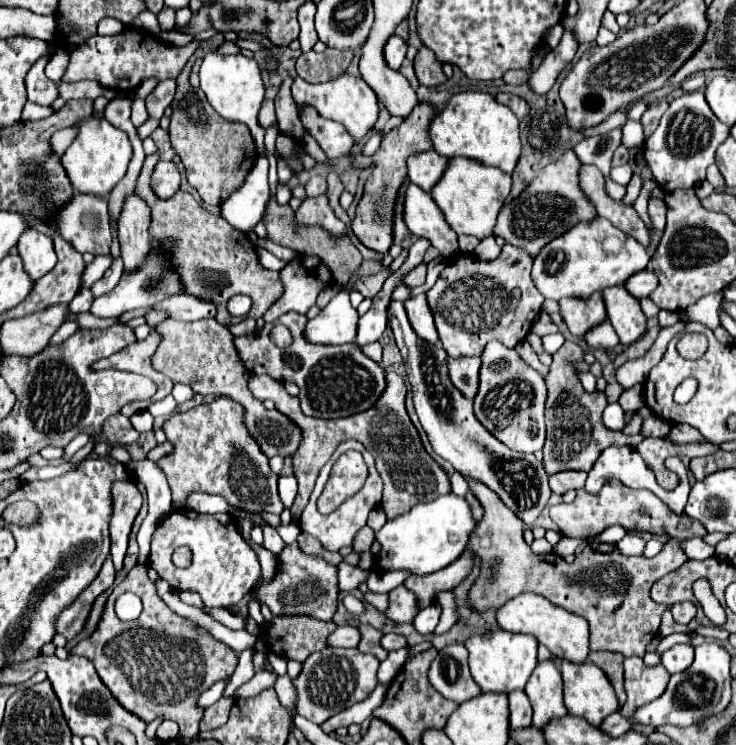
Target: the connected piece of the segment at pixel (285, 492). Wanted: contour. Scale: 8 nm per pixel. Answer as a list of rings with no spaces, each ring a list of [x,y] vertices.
[[[288,475],[288,477],[280,477],[278,479],[278,489],[280,489],[280,499],[284,503],[284,507],[292,507],[294,503],[294,497],[296,497],[296,479],[294,475]]]

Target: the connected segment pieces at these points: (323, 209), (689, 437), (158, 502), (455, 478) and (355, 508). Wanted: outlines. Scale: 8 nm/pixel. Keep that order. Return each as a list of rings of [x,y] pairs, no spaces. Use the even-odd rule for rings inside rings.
[[[320,195],[314,199],[304,199],[300,209],[296,211],[298,225],[320,225],[332,235],[344,235],[346,225],[334,215],[332,207],[328,205],[328,195]]]
[[[677,424],[670,430],[669,437],[676,443],[692,443],[692,441],[700,441],[702,435],[700,431],[694,431],[694,427],[688,424]]]
[[[132,459],[126,463],[132,479],[144,483],[146,493],[148,493],[148,515],[138,531],[138,563],[136,565],[146,565],[148,553],[150,553],[150,537],[154,527],[172,513],[172,497],[170,497],[170,487],[166,483],[166,475],[158,469],[158,465],[150,459]]]
[[[456,471],[452,477],[450,477],[450,483],[452,483],[452,493],[458,495],[458,497],[464,497],[466,491],[468,491],[468,483],[464,481],[464,477]]]
[[[344,441],[344,443],[334,451],[334,455],[330,457],[330,461],[322,467],[322,471],[320,471],[320,475],[318,475],[318,481],[316,481],[316,487],[314,487],[314,491],[312,491],[312,495],[310,495],[310,501],[308,501],[306,509],[304,509],[302,515],[300,515],[300,529],[306,531],[306,533],[310,533],[310,535],[314,535],[314,537],[318,537],[320,543],[322,543],[328,551],[338,551],[340,547],[352,543],[356,531],[366,525],[366,519],[368,519],[370,509],[374,509],[374,507],[380,505],[380,499],[382,499],[382,479],[380,479],[376,467],[374,467],[374,457],[364,449],[362,443],[358,443],[358,441]],[[346,449],[354,449],[354,451],[360,451],[360,453],[362,453],[366,465],[370,467],[370,477],[366,479],[364,487],[362,487],[354,497],[346,499],[346,501],[344,501],[336,511],[332,511],[330,515],[322,515],[322,513],[316,509],[316,501],[318,501],[318,497],[320,497],[320,491],[322,491],[324,485],[326,485],[326,477],[330,475],[330,469],[332,469],[334,461],[336,461]]]

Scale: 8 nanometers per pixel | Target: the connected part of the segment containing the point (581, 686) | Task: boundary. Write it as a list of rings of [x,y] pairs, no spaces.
[[[562,659],[560,671],[564,677],[564,705],[570,715],[584,717],[590,725],[598,725],[606,715],[618,711],[618,699],[614,695],[614,689],[610,687],[610,681],[606,679],[606,675],[602,675],[602,669],[594,667],[592,663],[576,665]]]

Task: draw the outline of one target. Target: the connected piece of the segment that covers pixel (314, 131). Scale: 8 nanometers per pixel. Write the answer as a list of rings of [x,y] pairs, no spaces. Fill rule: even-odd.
[[[300,105],[300,121],[308,135],[312,135],[328,157],[344,157],[354,149],[354,137],[340,123],[328,121],[314,111],[314,107]]]

